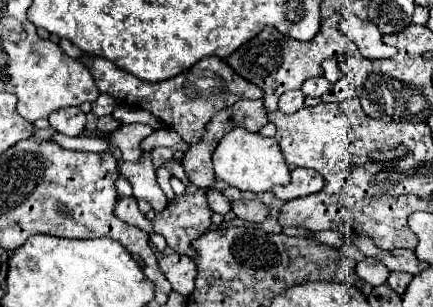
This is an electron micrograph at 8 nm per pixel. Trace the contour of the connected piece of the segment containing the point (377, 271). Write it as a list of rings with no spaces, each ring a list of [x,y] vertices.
[[[365,258],[365,260],[357,262],[357,276],[363,282],[369,282],[373,286],[379,286],[379,284],[385,284],[387,282],[389,270],[377,258]]]

